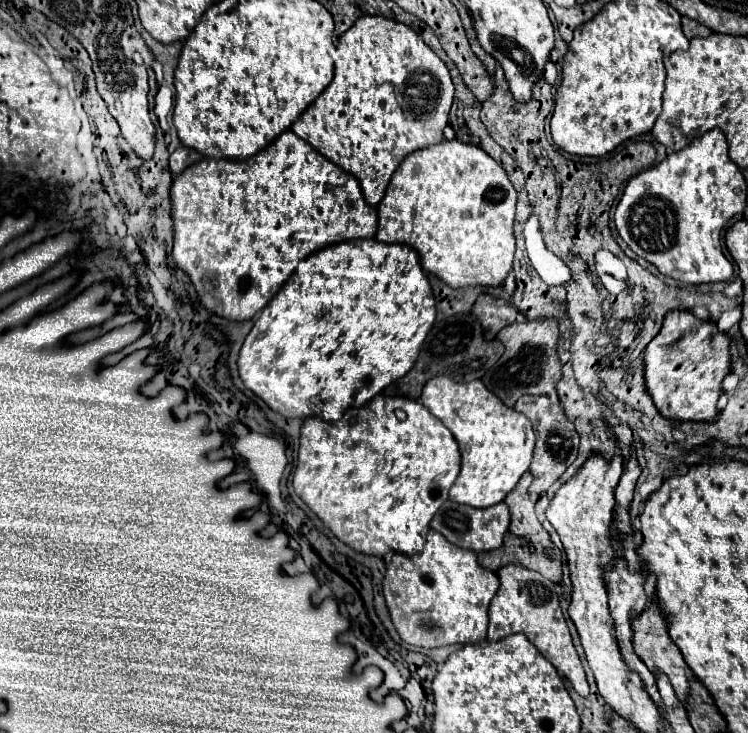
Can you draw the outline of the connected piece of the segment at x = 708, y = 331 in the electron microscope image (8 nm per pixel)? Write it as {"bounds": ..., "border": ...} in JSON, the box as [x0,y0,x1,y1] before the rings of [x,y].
{"bounds":[645,310,731,422],"border":[[[673,310],[665,316],[661,332],[645,348],[645,382],[647,390],[661,412],[661,416],[677,422],[713,422],[717,418],[717,400],[721,396],[721,382],[731,372],[729,338],[721,334],[715,322],[701,322],[691,312]]]}

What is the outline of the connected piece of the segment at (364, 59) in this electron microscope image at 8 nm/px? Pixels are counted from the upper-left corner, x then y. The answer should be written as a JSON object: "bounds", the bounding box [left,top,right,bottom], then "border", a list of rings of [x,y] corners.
{"bounds":[291,16,453,206],"border":[[[361,16],[337,44],[335,76],[319,98],[293,122],[291,130],[309,142],[321,156],[343,168],[359,180],[361,192],[369,206],[377,206],[389,186],[389,178],[401,160],[425,146],[443,140],[449,108],[453,102],[453,82],[441,58],[421,40],[421,36],[385,16]]]}

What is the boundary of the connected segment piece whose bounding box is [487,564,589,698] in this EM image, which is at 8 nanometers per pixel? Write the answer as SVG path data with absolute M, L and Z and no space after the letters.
M507 564L497 572L497 576L501 580L501 586L489 604L487 640L501 640L517 632L525 634L529 642L557 668L557 672L573 684L575 692L585 698L589 694L589 684L585 680L585 670L571 642L567 622L559 608L557 584L521 564Z

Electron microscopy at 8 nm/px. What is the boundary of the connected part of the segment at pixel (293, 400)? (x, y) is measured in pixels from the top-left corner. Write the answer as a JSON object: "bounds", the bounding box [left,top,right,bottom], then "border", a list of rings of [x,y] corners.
{"bounds":[237,240,435,422],"border":[[[347,240],[301,260],[289,282],[265,306],[247,334],[237,368],[255,396],[285,418],[317,416],[337,422],[349,408],[361,408],[385,386],[405,376],[419,356],[421,344],[435,322],[435,298],[417,252],[401,244]]]}

